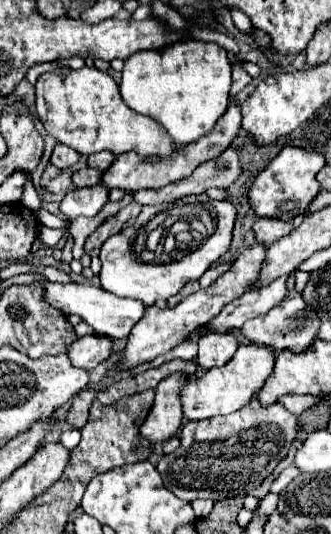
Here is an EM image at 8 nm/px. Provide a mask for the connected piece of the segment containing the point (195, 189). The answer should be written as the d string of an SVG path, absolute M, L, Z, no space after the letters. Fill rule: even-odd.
M227 149L213 161L201 163L187 179L171 183L161 189L141 189L133 193L133 201L139 205L159 205L159 203L173 203L187 195L201 195L205 189L211 187L229 187L241 173L237 151Z

